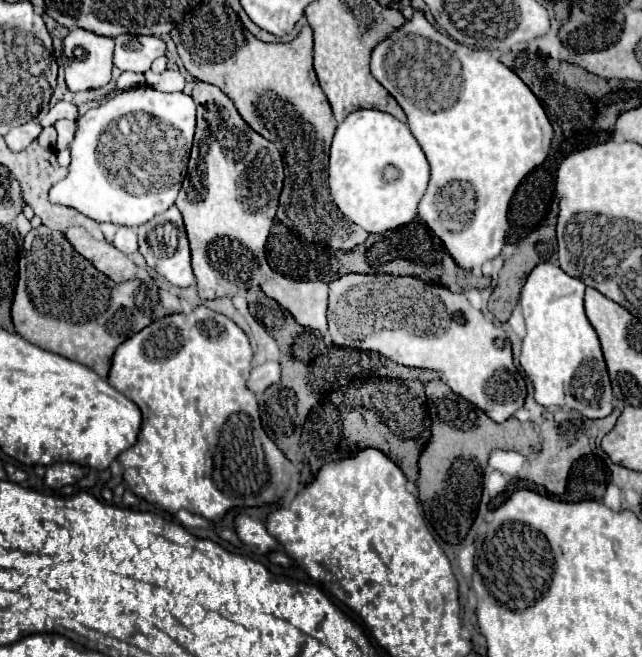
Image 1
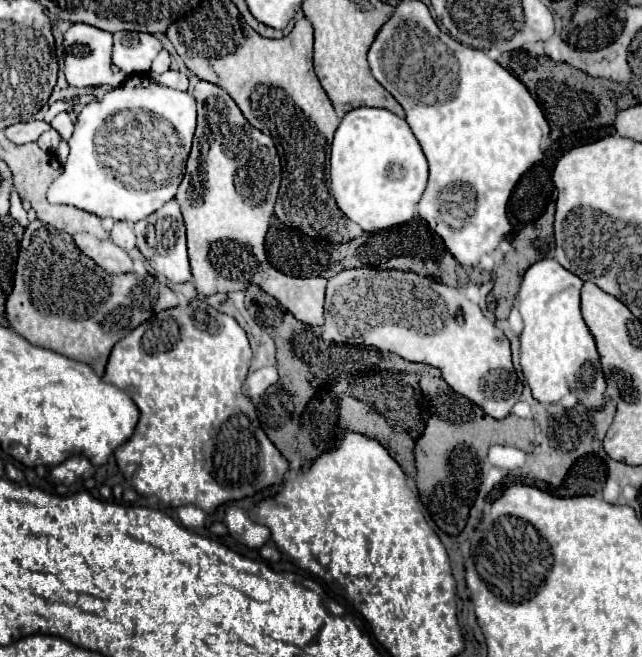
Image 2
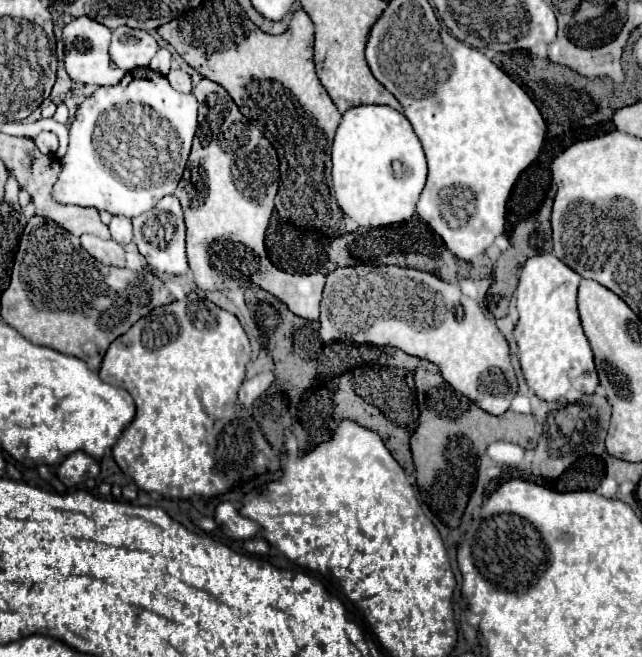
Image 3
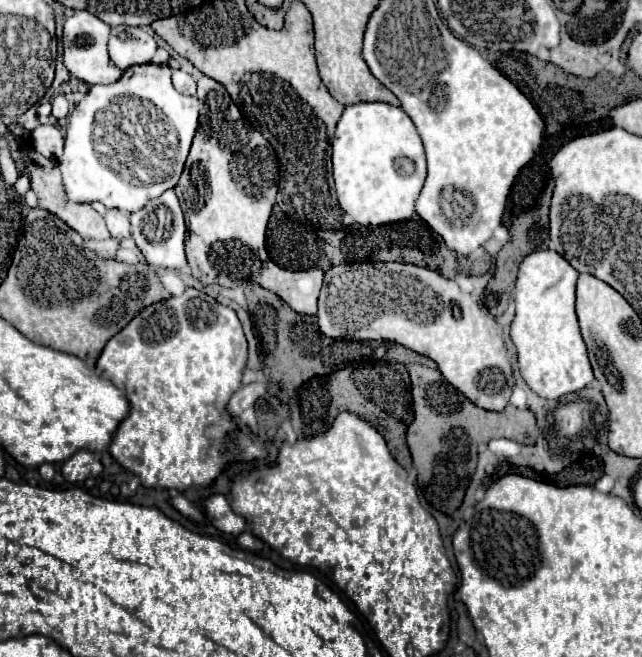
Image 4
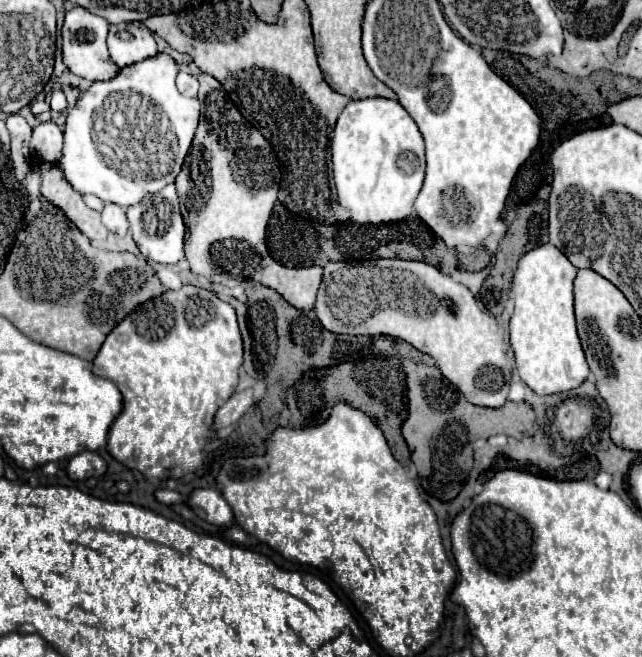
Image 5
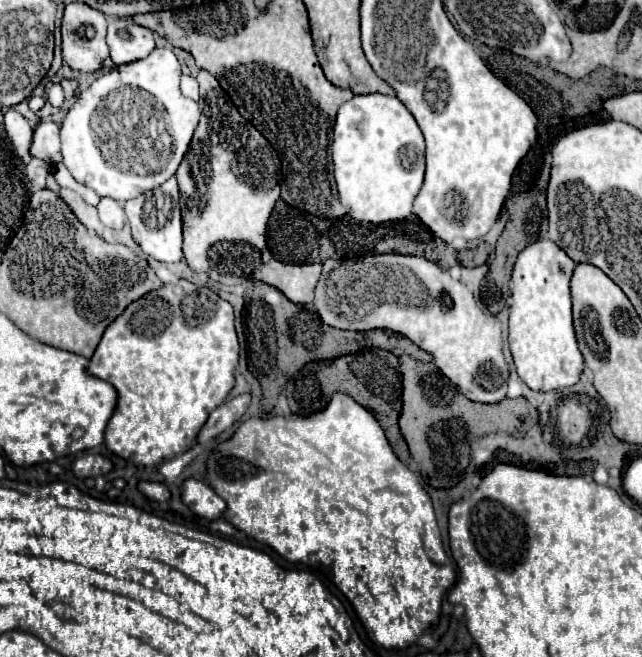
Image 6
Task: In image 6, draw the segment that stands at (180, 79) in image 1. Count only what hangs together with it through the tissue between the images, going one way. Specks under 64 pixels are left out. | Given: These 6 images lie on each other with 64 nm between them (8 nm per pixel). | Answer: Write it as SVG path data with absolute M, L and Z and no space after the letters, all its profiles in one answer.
M182 75L181 91L186 97L191 98L194 101L199 101L200 99L199 89L196 84L196 80L192 76Z

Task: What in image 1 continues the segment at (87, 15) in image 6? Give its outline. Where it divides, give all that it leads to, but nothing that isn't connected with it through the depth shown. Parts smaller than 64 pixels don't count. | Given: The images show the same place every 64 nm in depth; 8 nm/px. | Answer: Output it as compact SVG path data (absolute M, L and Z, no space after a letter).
M72 28L64 38L64 70L66 70L66 84L72 92L88 90L88 88L102 88L112 78L112 52L114 52L114 38L100 36L96 32L84 28Z

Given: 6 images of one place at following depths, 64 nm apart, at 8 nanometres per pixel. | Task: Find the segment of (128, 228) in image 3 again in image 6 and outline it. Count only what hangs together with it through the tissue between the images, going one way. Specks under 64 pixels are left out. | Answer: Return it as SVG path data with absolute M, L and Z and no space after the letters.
M100 198L98 202L98 214L100 214L100 220L102 224L110 226L110 228L122 228L124 222L126 222L126 214L122 210L122 206L114 200L114 198Z

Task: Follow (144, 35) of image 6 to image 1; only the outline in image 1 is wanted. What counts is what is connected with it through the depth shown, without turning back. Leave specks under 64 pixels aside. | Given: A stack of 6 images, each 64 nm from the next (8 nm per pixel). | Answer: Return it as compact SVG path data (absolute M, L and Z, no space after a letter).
M120 34L116 36L114 66L120 70L144 74L150 64L162 54L166 54L166 44L156 36Z

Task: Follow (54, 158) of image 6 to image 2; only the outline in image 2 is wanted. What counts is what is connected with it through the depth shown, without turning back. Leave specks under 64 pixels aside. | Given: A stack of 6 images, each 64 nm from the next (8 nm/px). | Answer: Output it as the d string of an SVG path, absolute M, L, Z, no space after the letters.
M48 130L38 138L38 146L44 152L54 152L58 148L58 142L60 142L60 134L56 130Z

